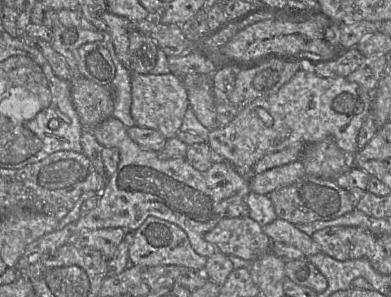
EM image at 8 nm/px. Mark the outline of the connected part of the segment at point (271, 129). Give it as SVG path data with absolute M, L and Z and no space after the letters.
M304 69L298 70L293 77L284 84L276 93L258 98L248 104L228 125L223 128L214 128L210 130L209 135L206 139L207 144L212 149L214 155L219 158L223 159L226 162L230 163L236 171L243 176L244 178L251 178L254 174L253 169L255 164L266 154L280 151L296 142L302 142L305 144L315 143L324 139L333 139L337 146L344 151L349 157L352 157L360 148L357 144L357 137L359 130L371 108L371 101L372 101L372 93L366 90L361 85L350 82L346 79L346 77L321 77L318 76L315 72L310 72Z

